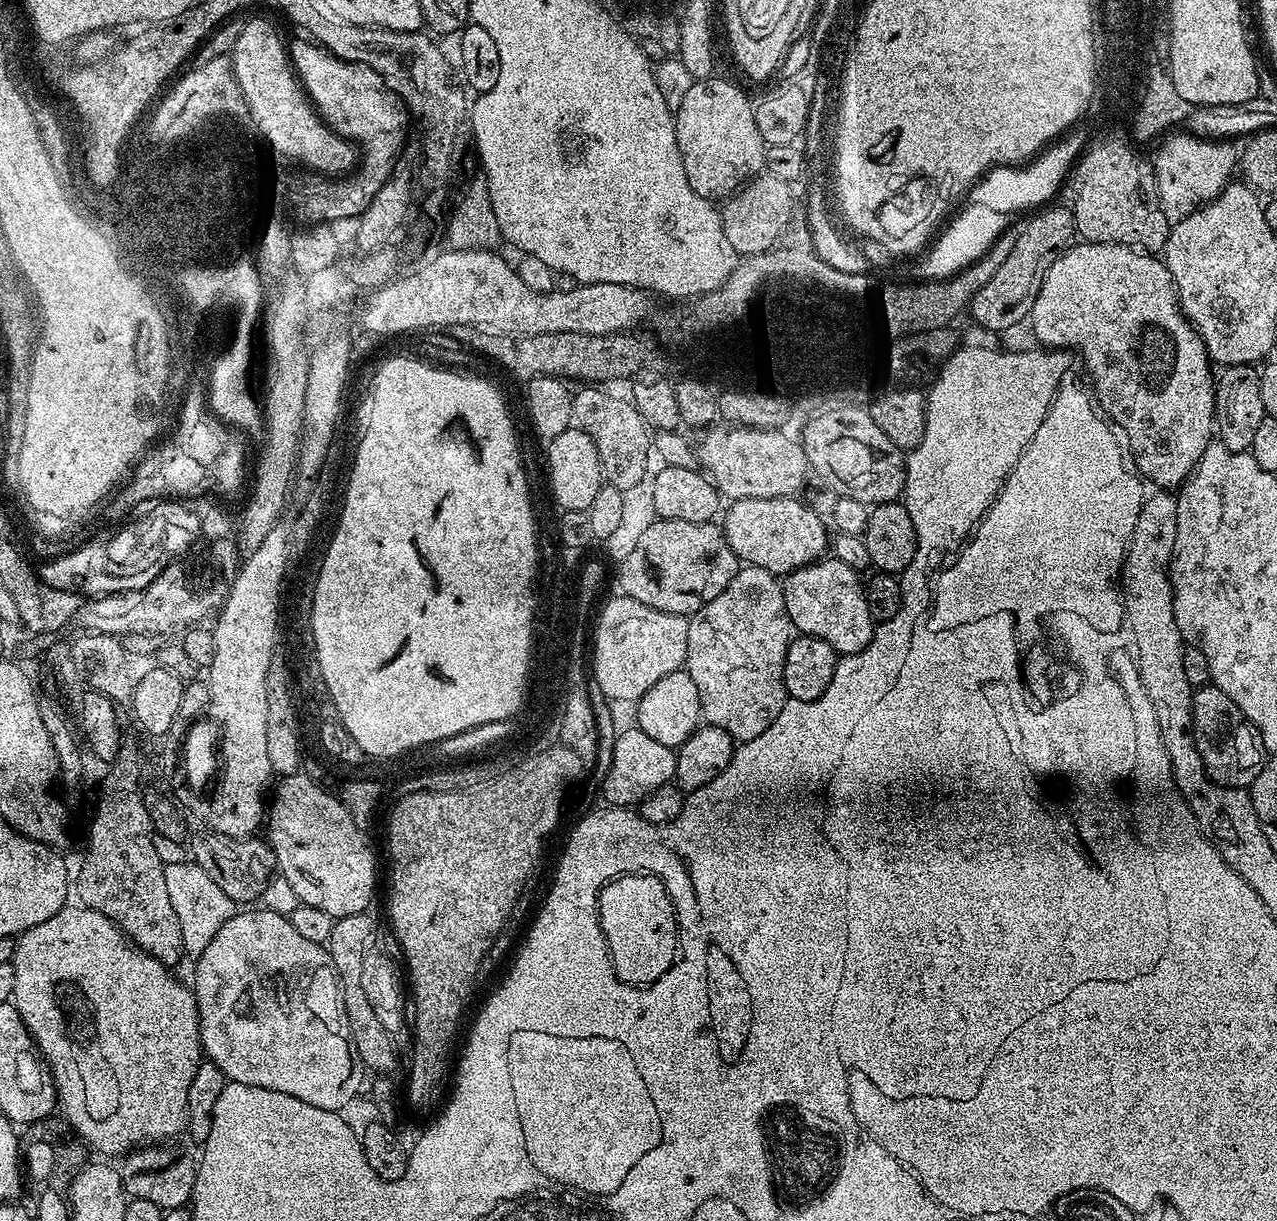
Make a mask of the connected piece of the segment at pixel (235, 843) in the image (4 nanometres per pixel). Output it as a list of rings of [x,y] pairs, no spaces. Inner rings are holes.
[[[205,831],[190,840],[190,852],[195,863],[202,868],[235,901],[244,906],[247,900],[259,901],[265,886],[272,881],[277,871],[276,856],[272,846],[264,838],[239,840],[224,836],[221,832]],[[200,835],[200,836],[196,836]]]

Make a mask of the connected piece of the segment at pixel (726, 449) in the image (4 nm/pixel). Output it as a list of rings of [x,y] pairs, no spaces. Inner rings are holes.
[[[716,426],[701,436],[704,437],[698,443],[699,463],[703,471],[710,474],[710,479],[721,497],[729,501],[793,497],[807,483],[810,465],[804,445],[783,429]]]

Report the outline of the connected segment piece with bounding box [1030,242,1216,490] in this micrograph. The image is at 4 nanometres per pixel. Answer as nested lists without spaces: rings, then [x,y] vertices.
[[[1087,242],[1073,243],[1067,252],[1050,266],[1046,278],[1042,282],[1042,290],[1038,290],[1038,298],[1034,298],[1034,306],[1030,313],[1030,325],[1036,335],[1035,343],[1049,350],[1071,350],[1073,353],[1080,352],[1092,380],[1096,383],[1094,388],[1094,400],[1102,409],[1103,415],[1117,429],[1124,428],[1128,435],[1127,447],[1130,449],[1134,468],[1145,481],[1156,483],[1155,487],[1160,490],[1176,490],[1183,485],[1184,481],[1192,475],[1196,463],[1202,458],[1208,444],[1214,440],[1214,417],[1216,414],[1216,385],[1214,383],[1214,365],[1208,359],[1208,351],[1202,342],[1196,328],[1184,317],[1184,311],[1180,309],[1180,299],[1174,286],[1174,278],[1170,270],[1164,265],[1163,259],[1149,254],[1143,250],[1129,248],[1126,244],[1089,244]]]

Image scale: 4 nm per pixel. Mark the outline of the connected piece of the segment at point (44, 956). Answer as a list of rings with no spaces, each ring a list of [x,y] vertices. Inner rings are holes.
[[[66,906],[62,910],[58,910],[58,914],[54,914],[54,918],[46,918],[46,922],[38,922],[38,926],[34,926],[30,930],[20,933],[16,940],[16,952],[12,955],[12,965],[14,966],[14,990],[12,991],[12,1000],[15,1003],[18,1014],[22,1018],[22,1022],[28,1027],[28,1032],[31,1034],[33,1040],[36,1041],[36,1046],[40,1050],[40,1055],[48,1062],[48,1069],[52,1072],[52,1080],[56,1084],[56,1099],[58,1101],[58,1108],[63,1119],[67,1120],[73,1132],[84,1141],[89,1149],[92,1148],[96,1152],[105,1152],[108,1156],[123,1157],[125,1154],[147,1145],[149,1142],[168,1142],[171,1136],[176,1136],[180,1131],[185,1131],[188,1122],[188,1095],[192,1089],[192,1084],[196,1081],[196,1075],[200,1069],[200,1061],[202,1059],[202,1049],[200,1047],[200,1011],[196,1005],[196,993],[187,983],[184,984],[175,976],[173,969],[169,965],[163,964],[158,958],[154,958],[149,952],[142,948],[136,947],[131,939],[126,935],[125,929],[113,917],[106,914],[98,914],[98,910],[93,908],[86,908],[83,906]]]

